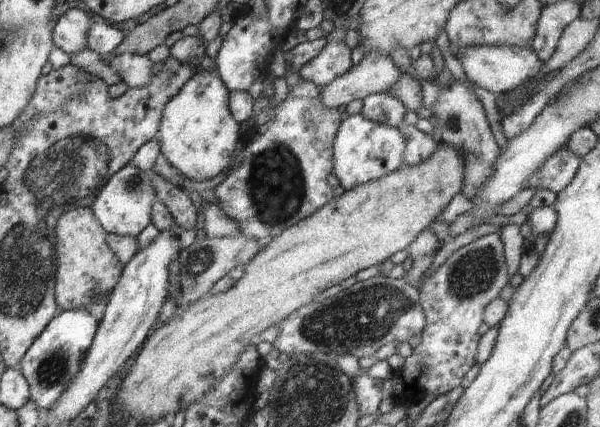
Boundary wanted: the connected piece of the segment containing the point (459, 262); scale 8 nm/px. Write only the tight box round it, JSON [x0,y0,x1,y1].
[381,233,507,404]

